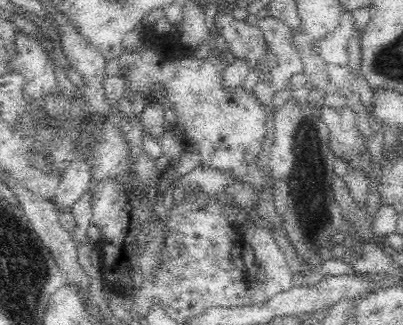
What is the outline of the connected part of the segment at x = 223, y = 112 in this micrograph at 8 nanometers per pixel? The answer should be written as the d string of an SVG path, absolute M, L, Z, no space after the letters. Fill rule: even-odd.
M142 24L138 25L136 30L140 32L142 45L136 47L134 51L122 48L122 52L117 59L120 67L125 70L125 74L122 76L125 78L128 95L136 94L140 91L140 93L143 93L146 104L158 103L165 109L165 112L170 107L174 108L177 114L175 130L184 146L192 146L194 149L198 149L202 164L220 170L220 172L230 178L249 183L257 193L261 193L263 187L273 189L273 177L269 168L268 173L270 174L266 174L256 164L258 160L257 155L262 151L262 143L264 143L264 137L266 137L267 113L263 106L260 105L260 102L258 102L255 92L253 94L246 92L242 88L243 85L232 87L232 89L226 89L223 86L222 74L228 65L228 63L224 63L226 58L218 61L218 57L210 51L207 58L195 60L192 58L194 51L185 47L185 45L181 45L174 37L174 34L162 35L155 32L154 26L144 26ZM152 83L165 87L167 100L158 100L150 95L149 86Z

